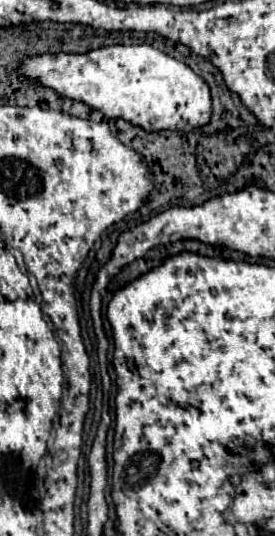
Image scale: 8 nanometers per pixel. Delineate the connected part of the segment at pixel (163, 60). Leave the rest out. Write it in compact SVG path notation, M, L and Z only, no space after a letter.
M113 45L83 55L39 55L23 61L19 71L55 89L63 97L79 99L107 117L119 117L147 131L191 131L211 121L211 91L189 65L151 45Z

